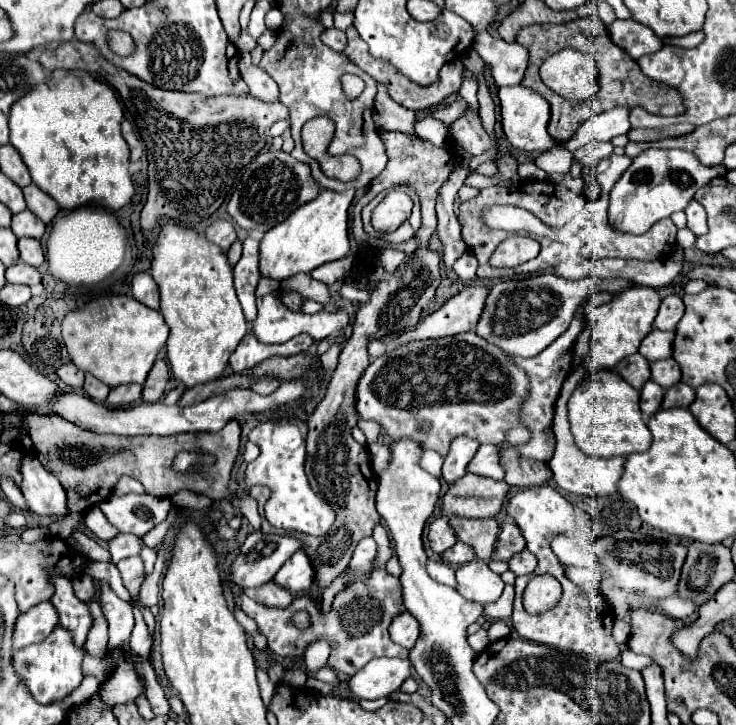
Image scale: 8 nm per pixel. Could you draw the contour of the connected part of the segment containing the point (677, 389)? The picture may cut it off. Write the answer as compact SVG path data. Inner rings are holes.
M678 383L672 385L672 389L666 389L664 401L662 401L662 409L672 409L672 407L688 407L694 401L696 393L692 387Z

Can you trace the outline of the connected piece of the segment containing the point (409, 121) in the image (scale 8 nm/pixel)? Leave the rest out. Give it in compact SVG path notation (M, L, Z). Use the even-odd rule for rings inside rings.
M378 83L376 93L376 107L374 107L374 123L378 131L402 131L408 135L414 135L414 111L408 111L406 107L398 105L390 99L388 89Z

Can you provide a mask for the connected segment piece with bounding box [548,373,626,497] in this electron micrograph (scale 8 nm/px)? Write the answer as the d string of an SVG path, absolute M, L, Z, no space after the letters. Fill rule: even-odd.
M572 373L568 375L562 395L556 403L556 415L554 415L554 433L556 433L556 451L552 455L552 459L548 461L548 467L554 473L554 481L560 485L560 489L574 493L574 495L612 495L618 487L618 481L624 473L624 457L612 457L612 459L594 459L590 455L586 455L584 451L580 451L574 445L574 439L570 435L570 425L568 425L568 417L566 417L566 401L572 395L572 391L576 389L580 381L580 373Z

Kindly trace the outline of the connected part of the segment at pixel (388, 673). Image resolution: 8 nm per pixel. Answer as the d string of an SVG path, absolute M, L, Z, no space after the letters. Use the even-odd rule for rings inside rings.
M372 659L348 679L352 699L380 699L400 689L410 677L410 661Z

